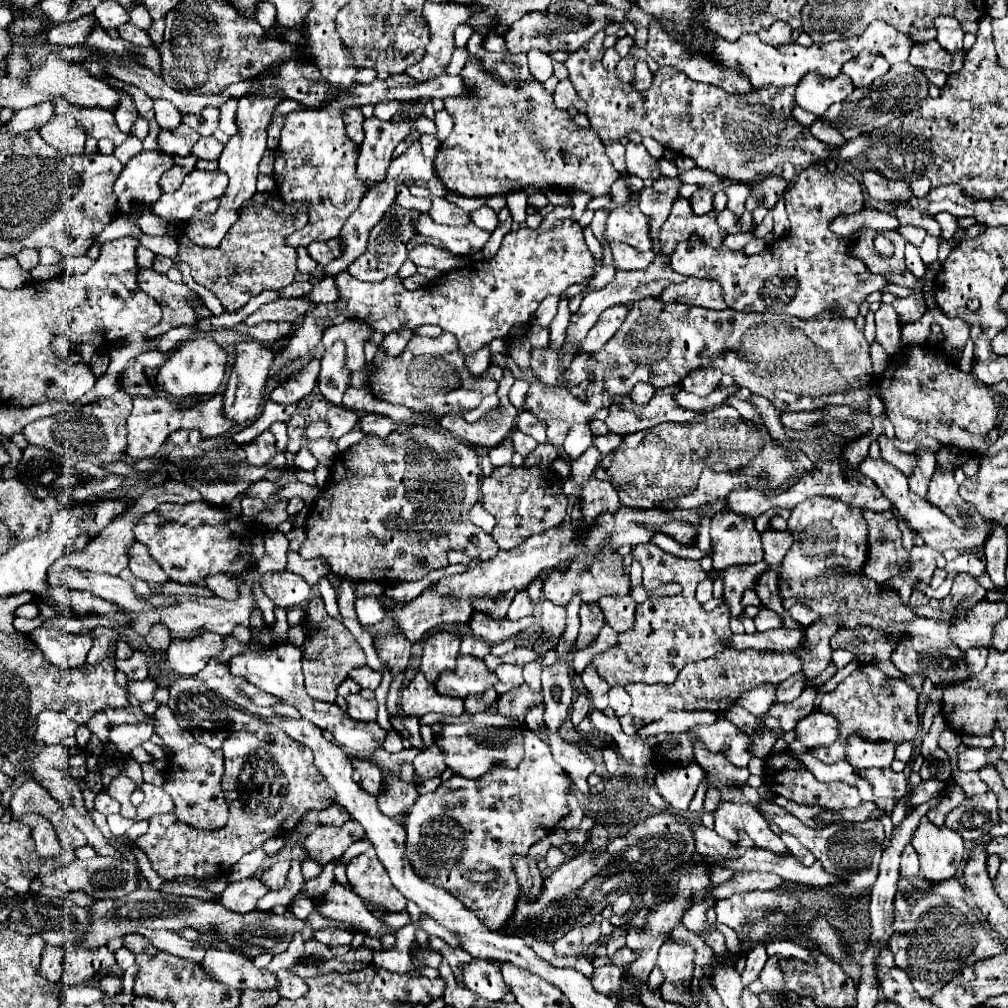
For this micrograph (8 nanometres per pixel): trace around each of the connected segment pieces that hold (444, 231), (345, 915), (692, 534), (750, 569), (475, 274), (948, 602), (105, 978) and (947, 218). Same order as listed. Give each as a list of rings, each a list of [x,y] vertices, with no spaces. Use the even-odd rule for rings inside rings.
[[[424,213],[424,217],[420,217],[418,221],[420,221],[420,225],[416,225],[416,229],[420,231],[420,235],[438,239],[444,245],[448,245],[448,249],[452,249],[452,253],[460,253],[460,255],[478,253],[486,245],[486,241],[490,239],[490,235],[492,235],[490,231],[480,229],[474,223],[464,225],[464,227],[440,225],[428,213]]]
[[[334,883],[324,893],[324,905],[320,905],[318,911],[328,919],[344,921],[352,927],[358,927],[374,939],[390,933],[388,925],[382,919],[368,913],[364,901],[360,901],[360,897],[356,897],[350,889],[344,889],[340,883]]]
[[[676,521],[664,525],[664,533],[672,535],[672,538],[684,546],[694,546],[697,538],[696,530],[691,525]]]
[[[760,561],[756,565],[742,565],[742,567],[724,569],[724,573],[722,573],[724,575],[724,597],[730,605],[732,617],[740,617],[740,614],[744,612],[745,606],[742,603],[744,591],[750,589],[750,585],[756,581],[756,577],[768,569],[778,571],[778,567],[768,567],[764,561]]]
[[[564,205],[564,207],[556,207],[552,213],[548,213],[542,219],[540,227],[536,227],[536,229],[522,227],[516,231],[511,230],[503,238],[496,257],[492,257],[488,261],[478,259],[476,267],[468,265],[460,271],[444,273],[438,281],[434,281],[426,287],[418,287],[418,289],[410,291],[402,285],[402,279],[398,275],[386,277],[384,281],[376,281],[376,283],[364,283],[364,281],[354,279],[346,271],[336,277],[336,287],[338,287],[340,299],[346,299],[346,319],[360,319],[362,323],[370,325],[372,331],[380,331],[384,335],[388,335],[392,331],[400,331],[400,329],[416,331],[418,327],[422,327],[426,323],[438,323],[444,331],[454,333],[460,343],[462,353],[470,355],[496,337],[502,337],[502,339],[508,337],[512,327],[516,327],[520,323],[528,323],[532,313],[538,309],[538,305],[542,303],[542,299],[546,295],[562,293],[570,285],[580,283],[584,277],[590,277],[592,267],[594,267],[594,257],[592,257],[590,249],[586,247],[586,241],[582,237],[582,227],[576,221],[572,221],[572,205]],[[500,257],[510,259],[510,269],[500,269]]]
[[[958,573],[954,577],[954,585],[952,585],[952,591],[950,595],[942,601],[944,609],[950,609],[950,607],[956,607],[958,605],[958,611],[956,615],[962,615],[968,607],[976,605],[978,601],[982,601],[986,597],[986,587],[982,587],[978,583],[976,577],[968,575],[968,573]]]
[[[116,973],[102,975],[100,981],[98,981],[98,985],[100,985],[100,991],[102,991],[104,995],[108,995],[108,997],[114,997],[114,995],[118,995],[118,993],[122,991],[122,979],[120,979],[120,975],[116,975]]]
[[[938,213],[934,217],[942,229],[942,239],[950,239],[954,235],[954,231],[958,229],[958,223],[956,223],[956,217],[952,217],[950,213]]]

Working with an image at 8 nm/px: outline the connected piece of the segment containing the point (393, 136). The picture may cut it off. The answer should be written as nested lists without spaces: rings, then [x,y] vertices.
[[[418,115],[418,117],[400,117],[400,119],[392,119],[392,121],[380,121],[376,117],[370,117],[370,119],[364,119],[364,143],[360,145],[360,157],[358,157],[358,177],[366,181],[368,187],[372,187],[374,183],[382,181],[384,179],[384,173],[390,165],[390,159],[392,159],[392,151],[394,147],[404,141],[412,131],[420,131],[420,133],[430,133],[434,135],[436,133],[436,127],[434,127],[434,121],[430,121],[426,115]]]

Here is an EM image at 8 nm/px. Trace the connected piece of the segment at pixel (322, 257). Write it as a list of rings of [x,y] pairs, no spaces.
[[[332,239],[332,241],[314,241],[312,245],[308,245],[306,247],[308,249],[308,253],[310,253],[310,257],[318,263],[318,265],[326,265],[328,261],[332,261],[334,257],[338,257],[340,253],[340,241],[338,239]]]

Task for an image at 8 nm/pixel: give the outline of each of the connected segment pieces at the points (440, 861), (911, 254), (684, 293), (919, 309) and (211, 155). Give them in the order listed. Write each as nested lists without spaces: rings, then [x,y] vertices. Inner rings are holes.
[[[528,731],[524,735],[524,747],[526,757],[516,769],[492,769],[492,773],[486,773],[478,779],[464,779],[454,775],[452,779],[444,781],[434,793],[418,797],[402,825],[406,831],[404,853],[414,871],[424,881],[450,891],[454,897],[460,897],[466,905],[470,905],[480,921],[484,921],[484,925],[498,931],[512,923],[516,903],[522,893],[512,869],[512,857],[526,857],[528,849],[536,841],[544,839],[560,823],[560,819],[568,815],[566,789],[570,779],[566,771],[552,759],[550,747],[538,735]],[[470,873],[494,873],[496,879],[492,879],[492,883],[488,885],[478,885],[466,877]]]
[[[908,243],[906,245],[906,267],[916,275],[916,277],[922,277],[926,273],[926,265],[922,263],[922,259],[918,257],[918,247]]]
[[[688,277],[688,281],[682,283],[682,287],[670,287],[666,289],[662,299],[666,303],[688,303],[704,309],[726,309],[724,305],[724,293],[716,281],[708,279],[696,279]]]
[[[908,295],[906,299],[904,297],[898,297],[892,307],[896,309],[896,313],[900,315],[900,319],[904,323],[914,323],[918,321],[924,311],[926,311],[926,303],[924,303],[924,295]]]
[[[200,137],[196,141],[196,145],[192,147],[192,153],[198,157],[198,159],[206,159],[206,161],[214,161],[220,157],[222,153],[222,143],[218,143],[214,137]]]

